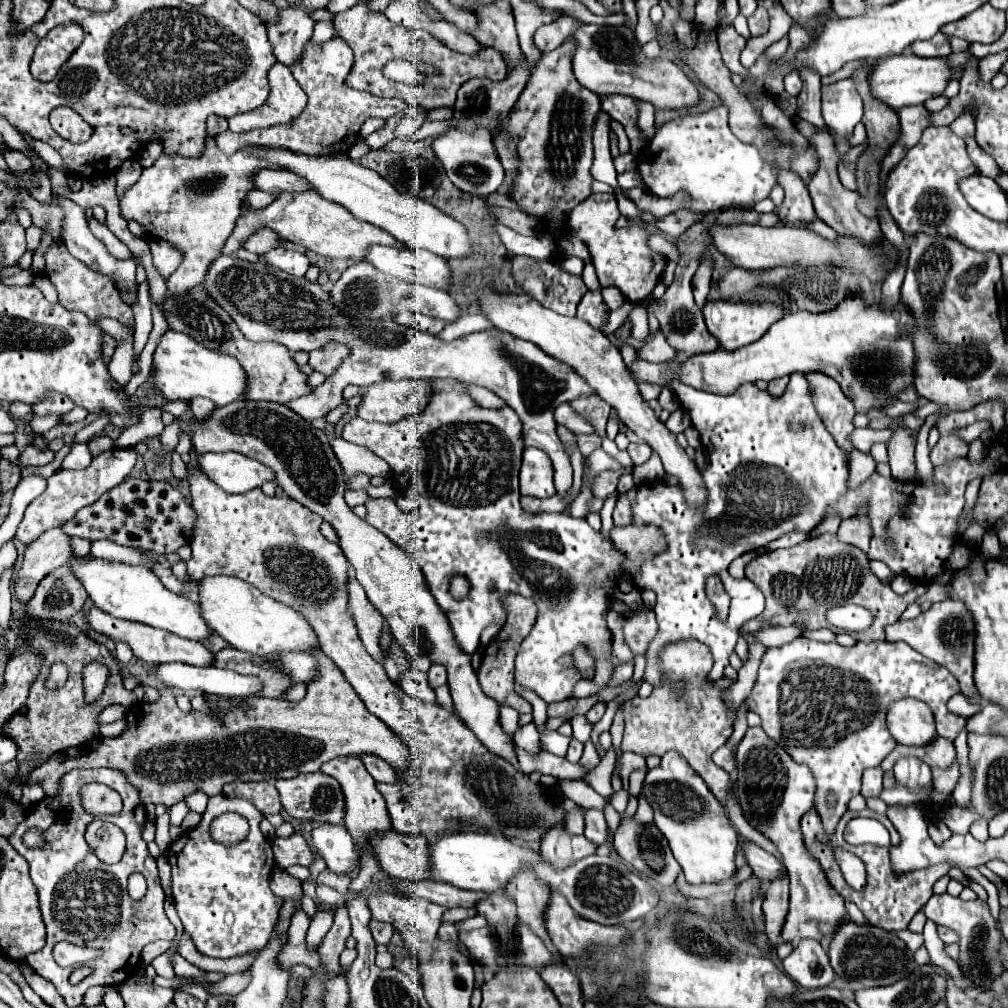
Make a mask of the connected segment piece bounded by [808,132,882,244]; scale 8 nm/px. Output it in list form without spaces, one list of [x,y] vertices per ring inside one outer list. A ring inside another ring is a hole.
[[[820,132],[820,134],[816,134],[810,142],[816,146],[816,150],[818,150],[818,154],[820,154],[820,168],[818,168],[818,172],[814,174],[814,178],[808,182],[808,190],[810,190],[810,196],[812,196],[812,200],[814,200],[816,216],[818,216],[820,220],[824,220],[828,226],[832,226],[838,234],[858,236],[858,238],[860,238],[862,242],[866,242],[866,244],[876,244],[876,240],[882,238],[878,220],[870,220],[870,218],[866,218],[864,214],[860,214],[860,210],[858,210],[858,206],[856,206],[858,194],[846,190],[846,188],[840,184],[840,180],[838,180],[838,172],[836,172],[838,154],[836,154],[834,140],[832,140],[826,132]]]

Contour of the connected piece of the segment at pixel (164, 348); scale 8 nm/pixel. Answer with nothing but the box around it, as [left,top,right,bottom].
[152,330,248,406]

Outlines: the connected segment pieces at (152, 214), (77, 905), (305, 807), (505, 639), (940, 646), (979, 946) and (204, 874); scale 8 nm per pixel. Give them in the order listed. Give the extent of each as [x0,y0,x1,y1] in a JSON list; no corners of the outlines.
[[120,138,280,298],[10,768,176,1004],[276,772,344,824],[478,594,538,714],[886,600,982,704],[924,894,1004,986],[166,794,278,958]]

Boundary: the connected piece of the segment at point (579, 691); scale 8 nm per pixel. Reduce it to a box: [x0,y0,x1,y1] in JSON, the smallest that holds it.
[574,680,602,698]

